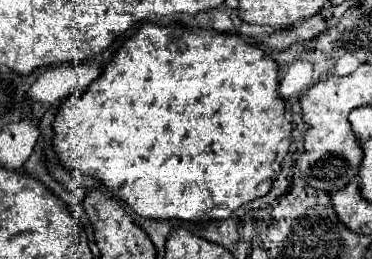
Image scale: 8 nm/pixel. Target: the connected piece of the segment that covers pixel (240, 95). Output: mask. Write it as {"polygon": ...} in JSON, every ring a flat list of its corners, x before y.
{"polygon":[[144,24,134,36,130,36,116,56,108,62,108,66,102,70,102,74,88,86,88,90,80,96,69,96,52,124,54,140,52,146,58,154,60,164,70,168,76,174,86,174,92,178,98,178,104,186,112,188,114,194,124,200,138,216,150,218,150,220,226,220,228,214,232,214,242,204,256,200,260,196,266,196,272,188,272,182,280,174,282,160,290,146,290,134,292,124,284,118,284,100,278,96,278,64,266,56,260,48,246,44,238,36,222,34,216,30,204,30,204,28,184,28,184,26,156,26,156,24]]}

